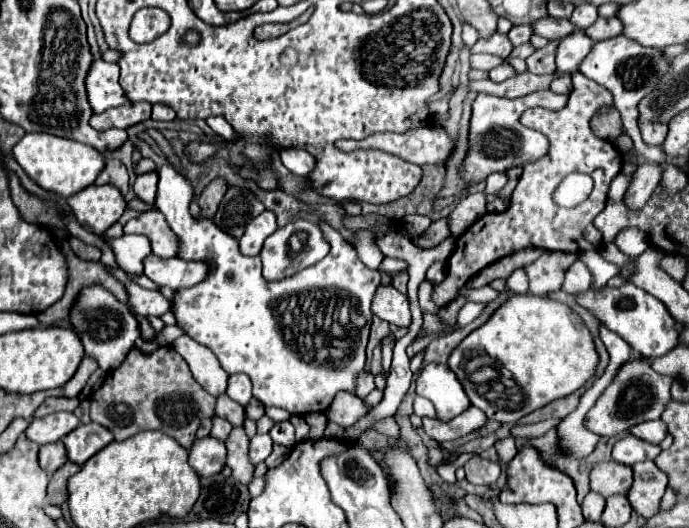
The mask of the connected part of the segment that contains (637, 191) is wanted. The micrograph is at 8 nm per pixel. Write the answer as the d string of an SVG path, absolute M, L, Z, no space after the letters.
M643 164L637 172L635 172L635 178L629 186L629 190L625 192L623 196L623 202L629 210L641 210L651 194L655 192L657 184L661 180L661 170L657 164Z

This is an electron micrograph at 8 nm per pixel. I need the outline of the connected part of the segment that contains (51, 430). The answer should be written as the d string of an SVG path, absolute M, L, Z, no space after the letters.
M57 412L45 418L31 418L31 424L25 430L25 436L37 444L51 444L65 438L77 426L79 426L79 420L75 414Z

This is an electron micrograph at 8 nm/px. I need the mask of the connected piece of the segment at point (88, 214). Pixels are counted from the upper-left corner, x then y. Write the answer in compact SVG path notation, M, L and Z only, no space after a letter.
M91 184L75 196L67 198L67 204L77 222L93 234L103 234L111 224L119 220L127 206L121 192L111 184Z

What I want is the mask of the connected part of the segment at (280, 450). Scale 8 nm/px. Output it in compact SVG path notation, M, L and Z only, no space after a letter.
M273 444L273 452L271 452L271 456L265 460L267 468L275 468L275 466L279 466L279 464L285 460L287 454L289 454L289 448L279 446L279 444Z

